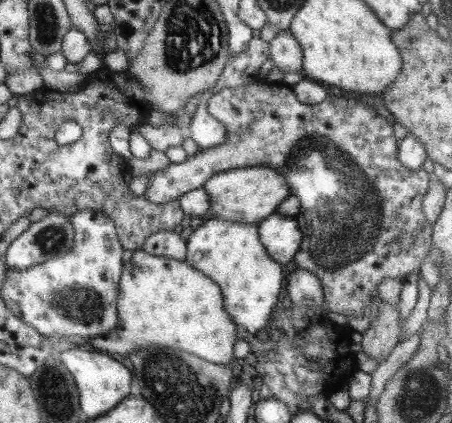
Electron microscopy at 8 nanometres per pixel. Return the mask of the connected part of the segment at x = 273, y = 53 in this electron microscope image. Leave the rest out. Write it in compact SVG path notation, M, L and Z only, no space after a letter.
M279 31L270 41L269 58L273 66L286 74L302 68L303 54L298 41L288 31Z

